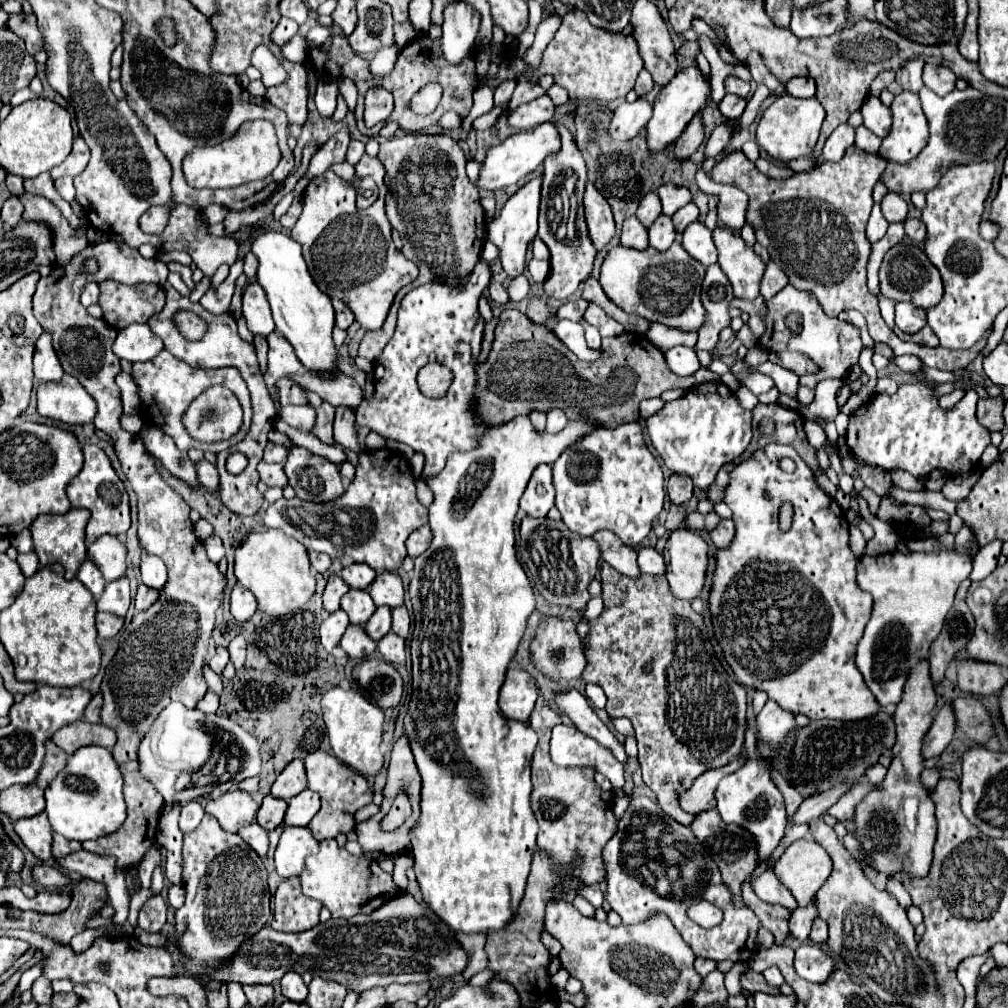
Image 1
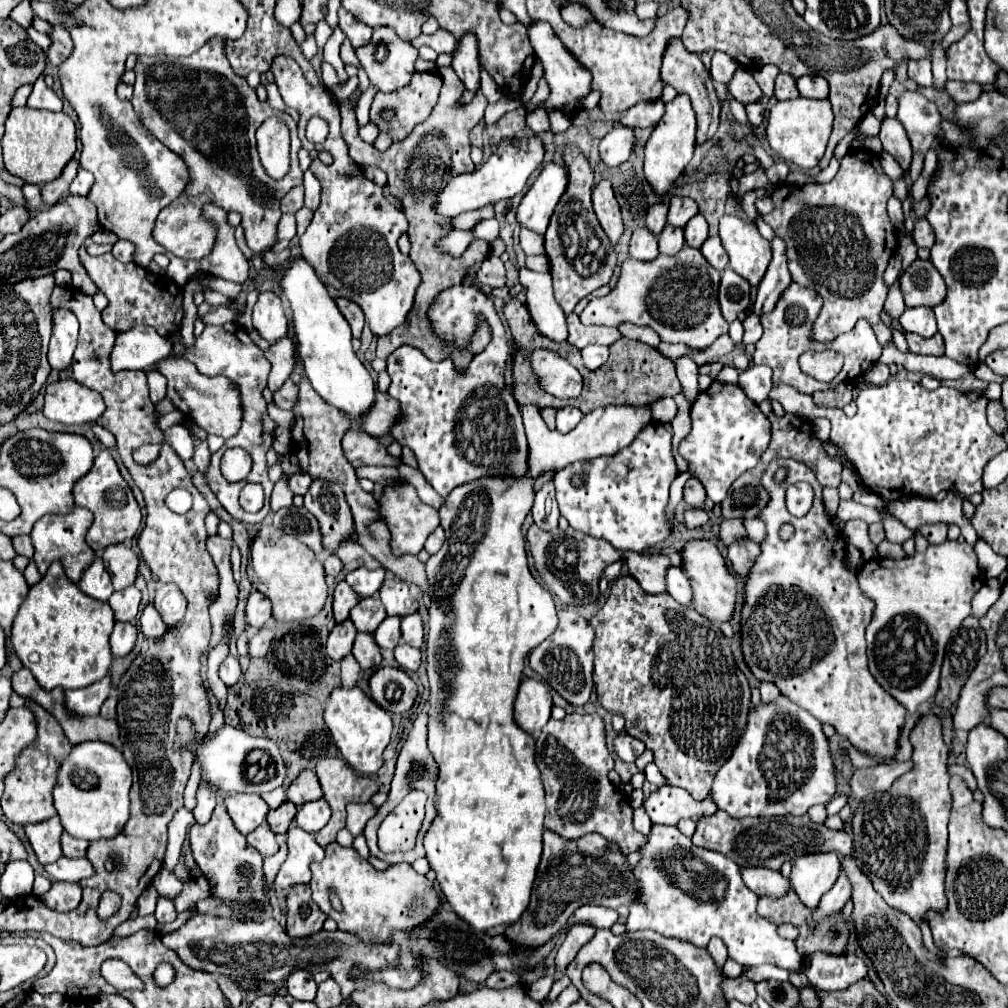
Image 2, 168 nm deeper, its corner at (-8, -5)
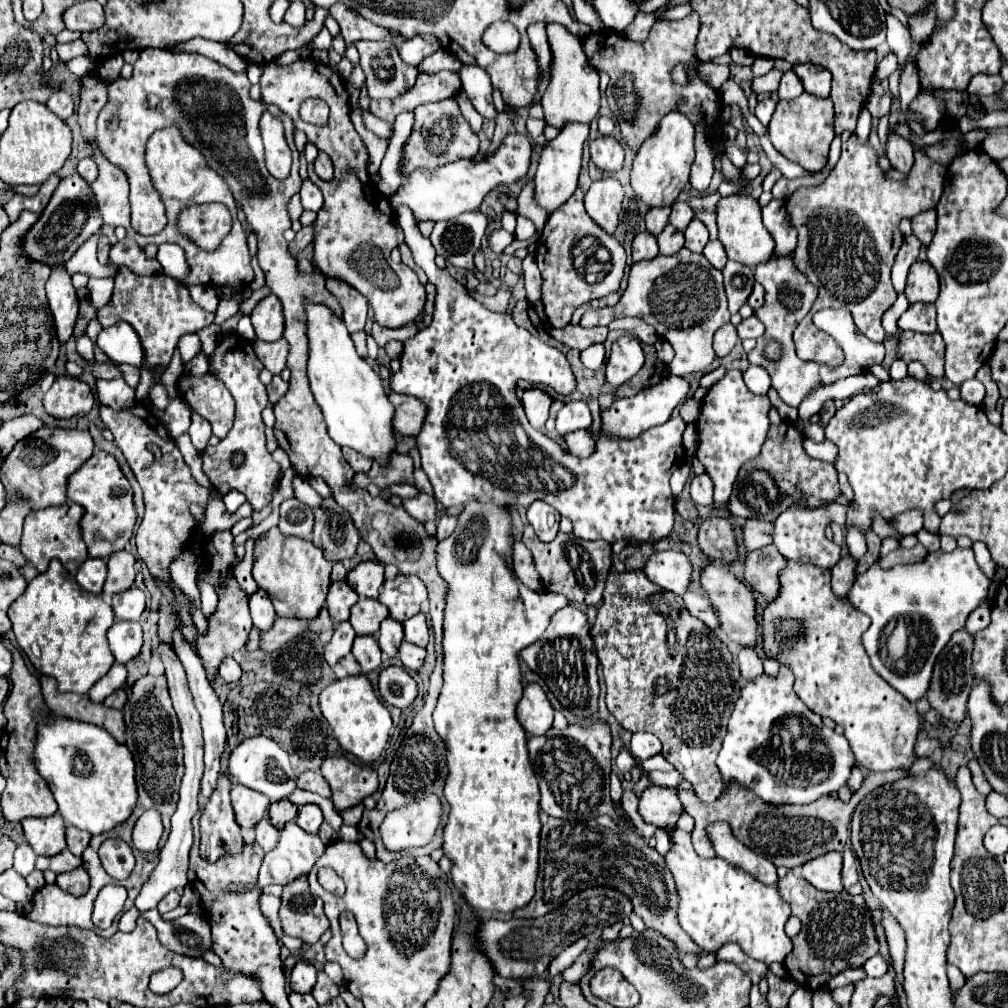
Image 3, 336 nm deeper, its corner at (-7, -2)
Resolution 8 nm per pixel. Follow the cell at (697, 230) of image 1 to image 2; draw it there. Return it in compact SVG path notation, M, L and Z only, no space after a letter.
M710 236L700 250L702 250L704 258L706 258L718 272L722 272L722 270L726 268L726 264L728 264L728 254L726 254L726 250L724 250L724 246L722 246L722 242L720 242L718 236Z

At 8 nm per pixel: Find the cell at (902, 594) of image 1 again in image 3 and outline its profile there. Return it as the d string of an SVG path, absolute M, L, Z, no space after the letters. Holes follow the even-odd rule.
M957 547L951 553L933 551L919 563L895 565L891 569L883 569L875 561L865 573L857 575L855 585L847 593L851 603L871 617L871 625L865 631L863 641L873 669L911 703L917 703L929 689L937 655L949 643L951 635L965 625L969 613L983 601L983 597L987 597L989 583L991 581L975 563L973 551L963 547ZM903 615L907 615L905 621L909 631L907 655L905 659L891 661L883 643L883 631L887 627L887 619ZM921 617L927 619L927 623Z

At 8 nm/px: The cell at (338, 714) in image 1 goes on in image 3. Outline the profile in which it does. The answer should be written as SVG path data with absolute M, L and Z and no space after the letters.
M365 675L333 681L329 687L325 687L321 691L319 705L321 705L323 717L331 725L333 735L339 741L339 745L343 747L343 751L357 757L363 765L369 765L379 759L379 755L383 753L387 739L389 739L391 715L389 715L387 707L383 705L383 701L377 699L377 695Z

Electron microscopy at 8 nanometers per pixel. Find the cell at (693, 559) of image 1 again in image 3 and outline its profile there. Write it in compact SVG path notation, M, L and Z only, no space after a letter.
M709 563L701 569L699 583L701 583L701 589L707 593L707 597L711 599L711 605L719 617L719 633L737 645L745 645L745 647L755 645L757 623L755 623L755 599L751 591L733 573L729 573L725 567L715 563Z

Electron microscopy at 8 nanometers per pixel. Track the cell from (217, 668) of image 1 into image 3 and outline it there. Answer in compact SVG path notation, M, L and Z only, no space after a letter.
M227 657L227 659L223 659L223 663L219 665L219 675L223 677L225 683L235 683L235 681L239 681L239 677L241 677L241 667L239 667L239 663L237 663L233 657Z

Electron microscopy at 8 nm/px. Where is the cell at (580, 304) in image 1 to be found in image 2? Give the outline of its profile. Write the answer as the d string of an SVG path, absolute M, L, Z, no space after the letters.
M684 246L678 256L658 256L650 262L624 260L616 288L606 298L596 298L580 314L584 326L618 326L632 322L650 326L662 342L682 342L692 350L706 350L720 334L728 332L718 304L720 272L716 272L700 250Z

